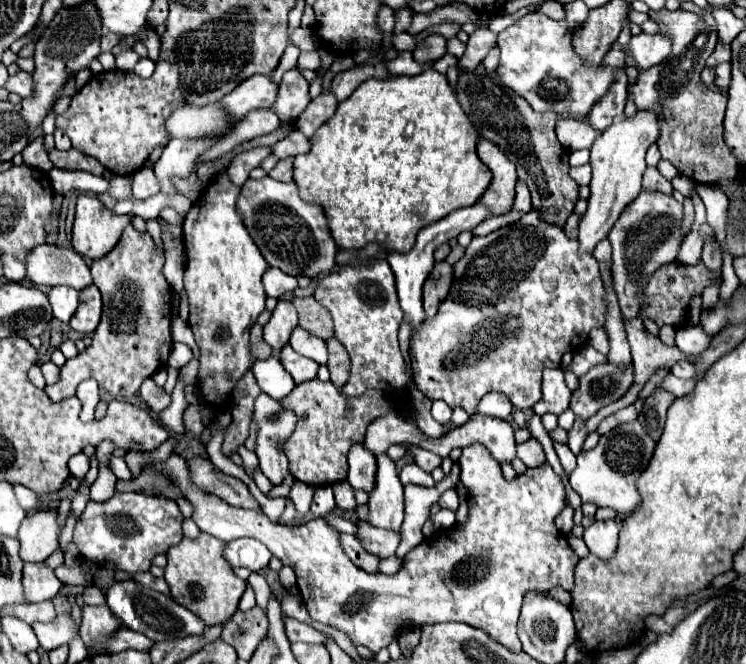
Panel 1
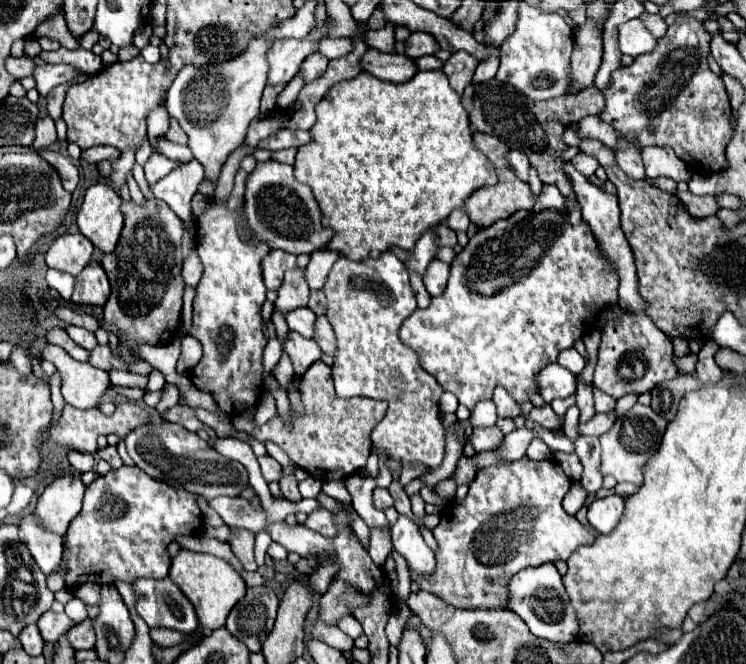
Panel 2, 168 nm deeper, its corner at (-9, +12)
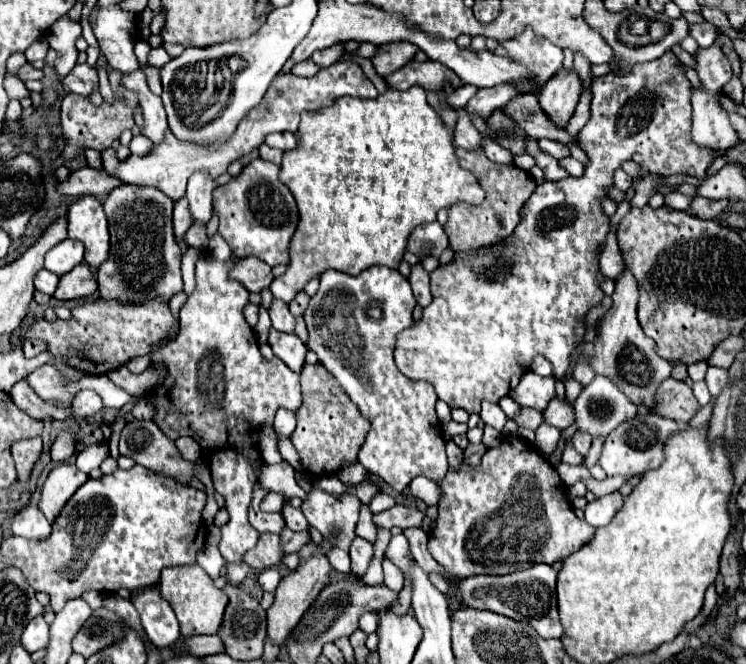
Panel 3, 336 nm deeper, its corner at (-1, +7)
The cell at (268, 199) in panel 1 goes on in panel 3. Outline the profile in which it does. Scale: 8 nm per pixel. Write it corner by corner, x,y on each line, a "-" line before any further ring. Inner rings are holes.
253,159
229,183
213,191
213,211
219,217
219,235
227,241
235,257
259,257
267,265
287,265
289,241
297,229
299,213
291,191
277,177
275,163

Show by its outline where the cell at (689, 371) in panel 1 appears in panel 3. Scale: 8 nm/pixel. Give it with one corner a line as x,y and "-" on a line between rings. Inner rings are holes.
699,381
699,383
695,383
695,385
693,385
693,393
695,393
695,397
697,397
697,401
699,401
699,405
701,405
701,407
703,407
703,405
707,405
707,403
709,403
709,399
711,399
709,389
707,389
707,385
705,385
703,381

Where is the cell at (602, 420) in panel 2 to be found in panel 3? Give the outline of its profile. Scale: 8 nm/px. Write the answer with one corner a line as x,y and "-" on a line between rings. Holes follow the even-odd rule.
575,433
575,435
571,437
571,445
575,447
577,453
581,453
581,455
585,457
587,451
589,451
589,447
591,447
591,439
585,437
585,433

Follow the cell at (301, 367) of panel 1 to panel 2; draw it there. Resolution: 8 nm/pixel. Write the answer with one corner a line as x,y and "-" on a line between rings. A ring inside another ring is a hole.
289,332
287,340
283,344
283,350
289,354
297,376
303,376
313,362
321,360
321,354
323,354
315,340
305,340
297,332

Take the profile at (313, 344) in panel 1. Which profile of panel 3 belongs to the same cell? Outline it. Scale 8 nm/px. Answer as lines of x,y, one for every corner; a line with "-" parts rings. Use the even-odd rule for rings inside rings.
273,299
271,301
271,307
269,307
269,317
271,317
271,323
277,331
283,331
283,333
293,333
293,325
295,325
295,319
293,315
289,313
289,307
279,301
279,299

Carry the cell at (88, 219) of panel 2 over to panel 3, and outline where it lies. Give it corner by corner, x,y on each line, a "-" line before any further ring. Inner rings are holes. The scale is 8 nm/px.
79,197
69,207
69,239
85,245
85,263
89,267
99,267
109,257
107,219
95,197

